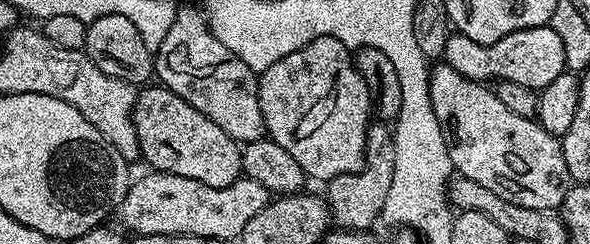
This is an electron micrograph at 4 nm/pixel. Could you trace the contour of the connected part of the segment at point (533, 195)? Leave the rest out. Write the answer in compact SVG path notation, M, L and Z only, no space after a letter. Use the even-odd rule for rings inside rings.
M443 64L433 65L431 71L432 103L453 171L459 177L474 180L474 184L482 184L482 188L510 204L559 211L570 189L561 139L546 132L536 118L510 112L498 100L495 89L485 83L470 80Z

